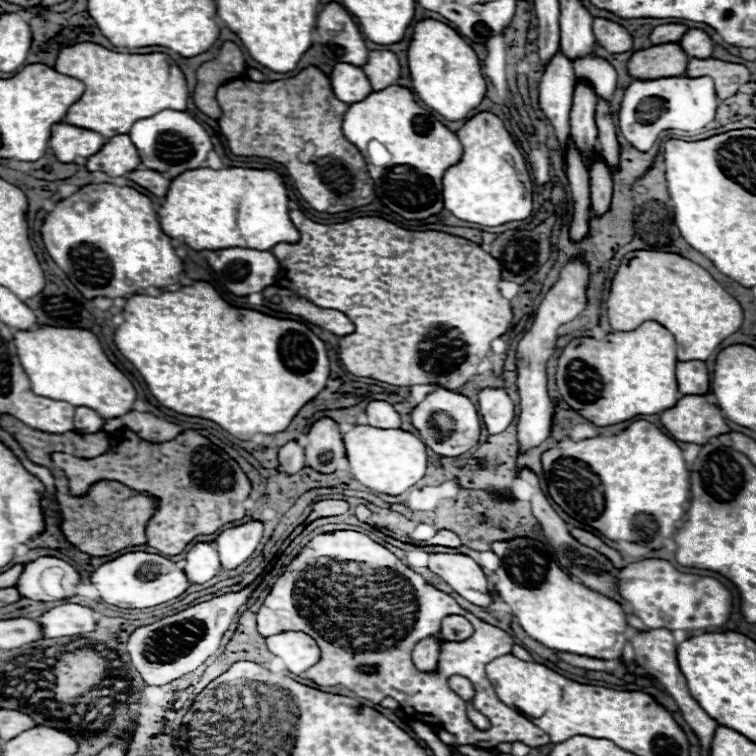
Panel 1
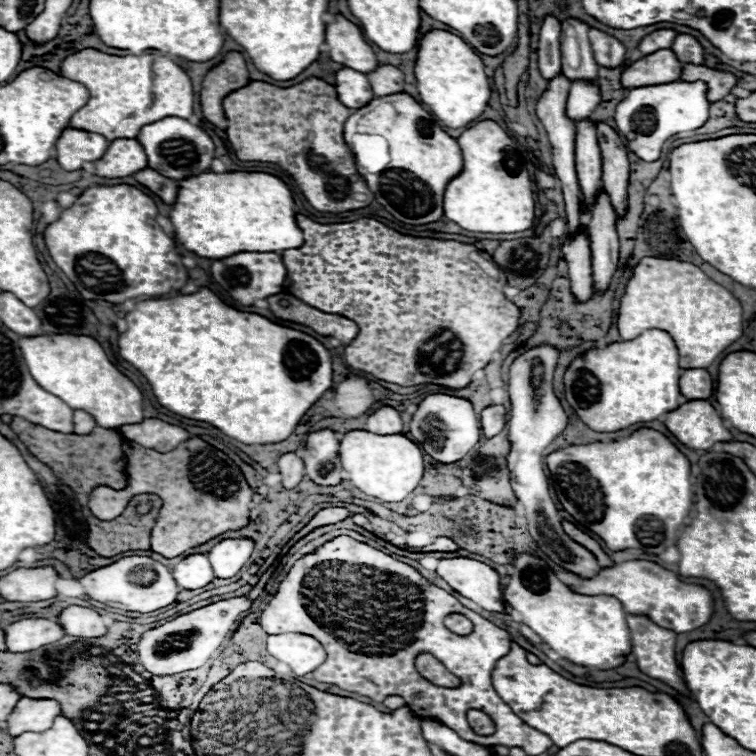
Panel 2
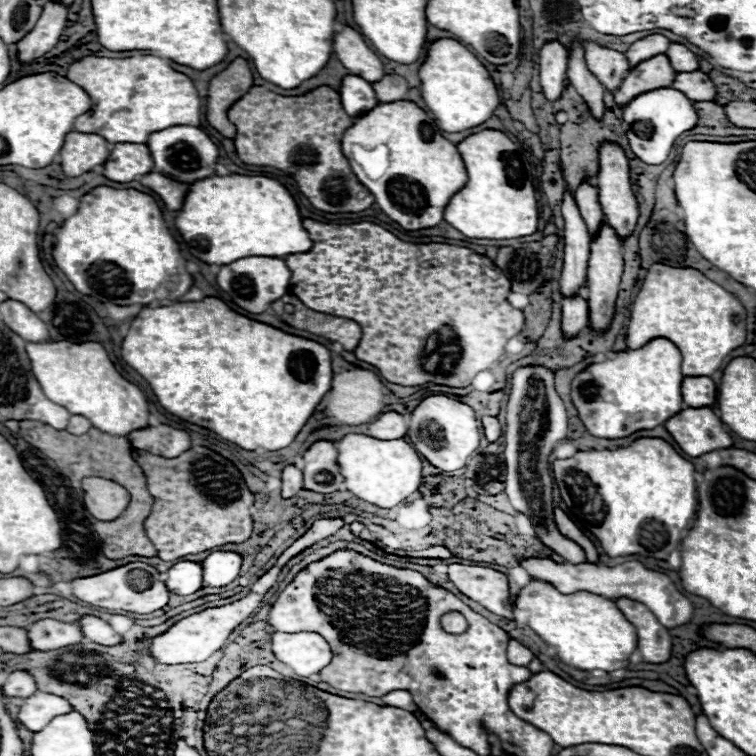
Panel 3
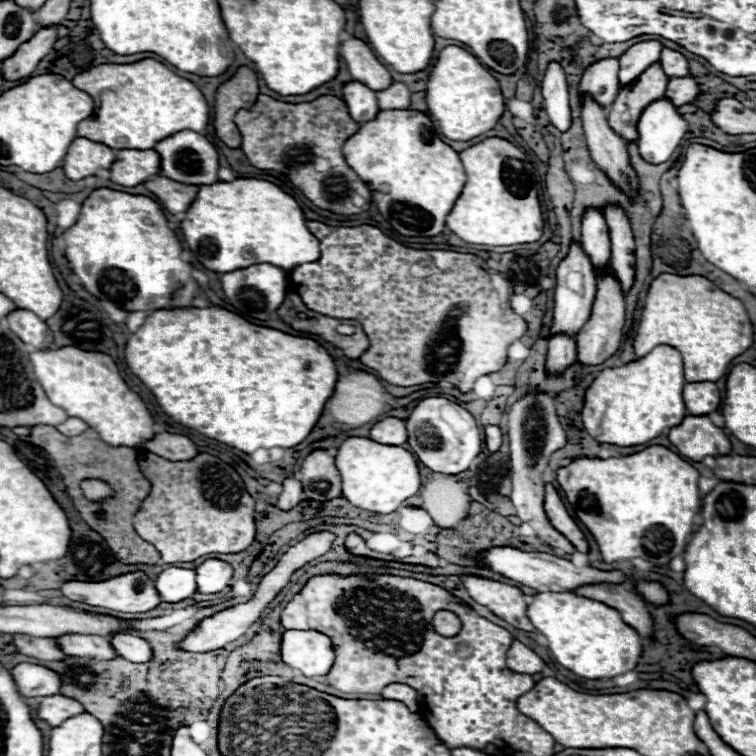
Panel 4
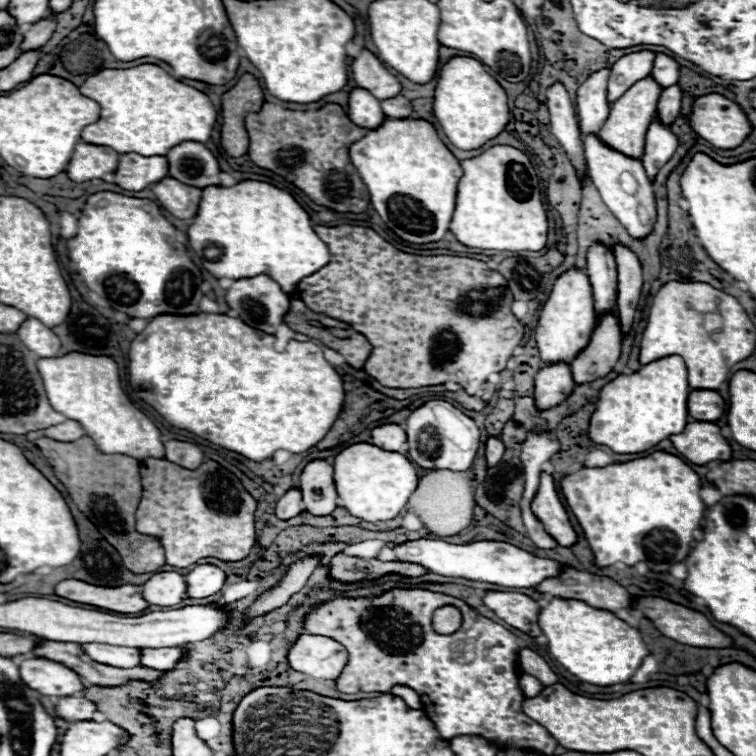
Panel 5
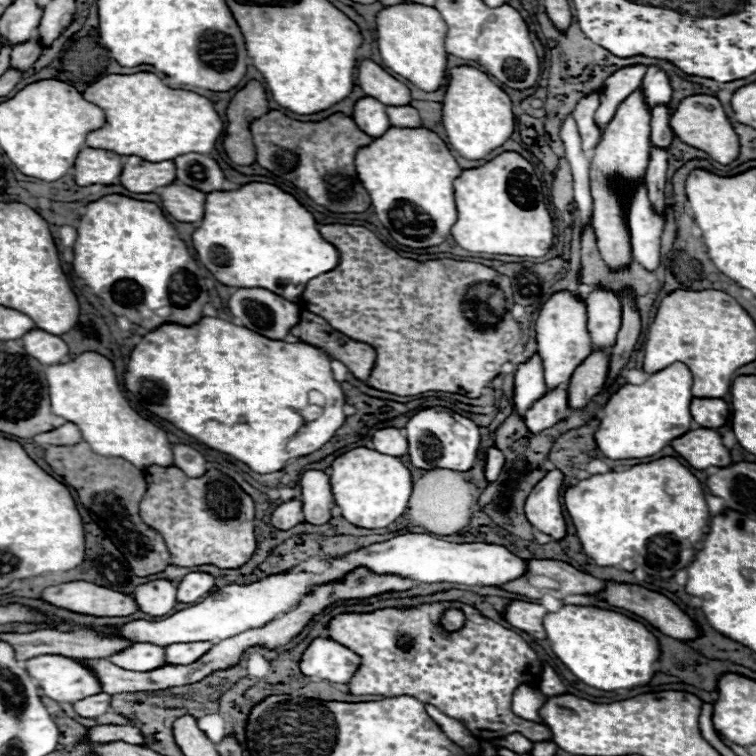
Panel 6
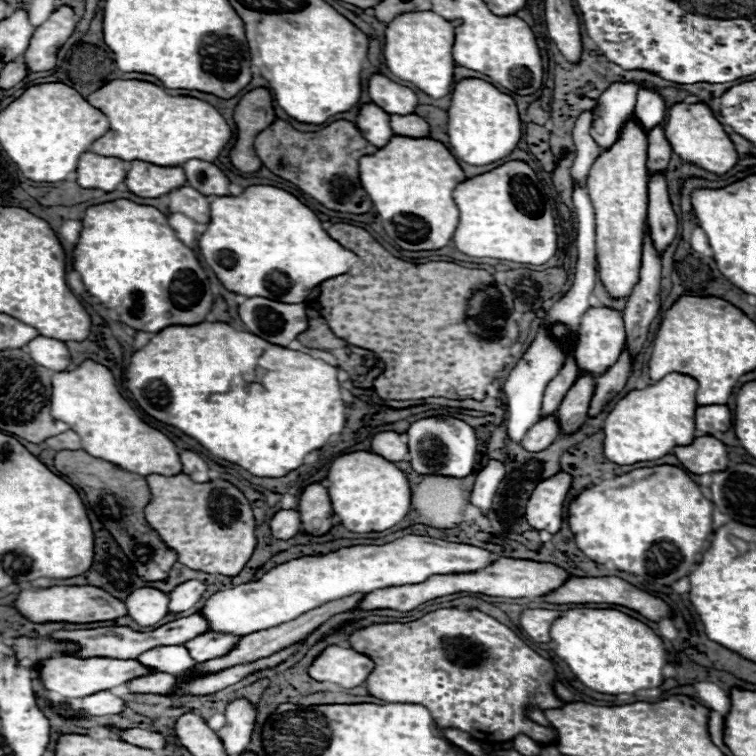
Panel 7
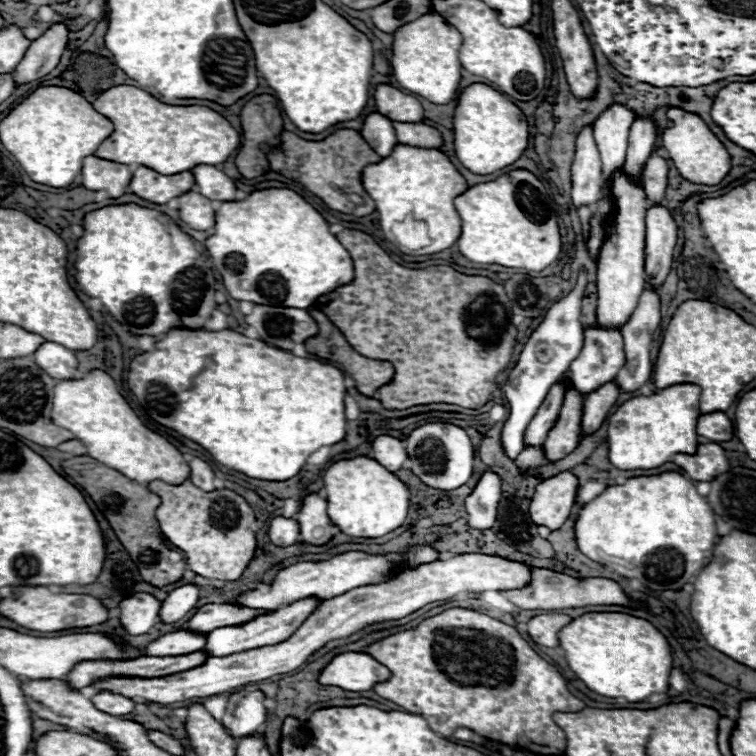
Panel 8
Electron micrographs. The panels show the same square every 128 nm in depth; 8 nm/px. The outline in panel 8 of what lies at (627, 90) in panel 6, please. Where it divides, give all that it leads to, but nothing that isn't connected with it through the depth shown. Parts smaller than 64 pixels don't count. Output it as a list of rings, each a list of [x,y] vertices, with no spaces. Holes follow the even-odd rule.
[[[624,104],[608,106],[594,122],[594,142],[602,156],[602,174],[604,182],[610,178],[610,172],[622,168],[628,148],[630,124],[634,112]]]

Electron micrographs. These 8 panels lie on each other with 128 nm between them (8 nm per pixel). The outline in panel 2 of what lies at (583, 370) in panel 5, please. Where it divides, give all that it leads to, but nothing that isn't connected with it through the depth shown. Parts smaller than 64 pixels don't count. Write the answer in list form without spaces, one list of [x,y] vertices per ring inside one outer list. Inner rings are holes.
[[[600,188],[590,212],[590,222],[588,222],[592,274],[594,274],[594,286],[598,290],[610,284],[610,278],[618,266],[618,236],[616,236],[614,222],[616,222],[614,206],[608,194]]]

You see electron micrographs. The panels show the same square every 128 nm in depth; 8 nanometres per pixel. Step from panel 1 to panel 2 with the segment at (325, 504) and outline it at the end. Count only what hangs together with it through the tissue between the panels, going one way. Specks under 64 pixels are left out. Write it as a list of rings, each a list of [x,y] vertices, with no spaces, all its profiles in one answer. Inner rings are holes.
[[[322,508],[298,534],[294,534],[292,536],[292,540],[284,546],[286,548],[286,552],[288,552],[288,548],[294,544],[294,542],[298,542],[300,538],[304,538],[308,532],[312,532],[314,528],[318,528],[318,526],[326,526],[326,524],[336,524],[336,522],[340,522],[340,520],[344,520],[348,516],[348,510],[346,508]]]

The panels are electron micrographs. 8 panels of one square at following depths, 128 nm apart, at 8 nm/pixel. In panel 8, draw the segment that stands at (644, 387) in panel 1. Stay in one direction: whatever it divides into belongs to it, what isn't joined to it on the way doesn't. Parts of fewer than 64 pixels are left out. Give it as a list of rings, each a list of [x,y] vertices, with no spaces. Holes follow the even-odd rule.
[[[674,384],[652,396],[634,396],[608,418],[608,460],[620,470],[656,468],[674,454],[694,454],[698,446],[696,420],[700,390],[694,384]]]

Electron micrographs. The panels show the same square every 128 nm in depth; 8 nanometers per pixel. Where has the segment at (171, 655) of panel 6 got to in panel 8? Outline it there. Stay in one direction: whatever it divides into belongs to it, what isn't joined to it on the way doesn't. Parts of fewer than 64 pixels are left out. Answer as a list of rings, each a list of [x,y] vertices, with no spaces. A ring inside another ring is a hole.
[[[308,598],[306,602],[296,602],[294,606],[286,606],[286,610],[278,610],[274,614],[260,616],[256,620],[250,620],[250,622],[242,624],[242,626],[226,626],[222,630],[212,630],[206,636],[204,652],[208,654],[208,658],[212,658],[212,656],[230,656],[234,652],[244,652],[244,650],[254,650],[254,648],[284,642],[290,634],[294,634],[294,630],[298,630],[298,626],[302,626],[302,622],[312,614],[312,610],[318,606],[318,602],[320,600]]]

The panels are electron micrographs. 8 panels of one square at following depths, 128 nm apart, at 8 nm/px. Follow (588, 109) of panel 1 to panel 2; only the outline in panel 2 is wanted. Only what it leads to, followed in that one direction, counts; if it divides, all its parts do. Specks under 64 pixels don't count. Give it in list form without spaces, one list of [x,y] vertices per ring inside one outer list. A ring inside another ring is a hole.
[[[588,118],[576,122],[576,172],[586,206],[592,208],[596,190],[602,188],[602,160],[596,138],[596,124]]]

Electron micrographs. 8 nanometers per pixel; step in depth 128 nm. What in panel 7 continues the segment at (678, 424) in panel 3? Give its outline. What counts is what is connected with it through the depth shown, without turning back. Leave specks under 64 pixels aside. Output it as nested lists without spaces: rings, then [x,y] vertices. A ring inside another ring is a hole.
[[[714,436],[694,438],[692,444],[676,446],[672,452],[692,474],[712,474],[726,470],[728,466],[726,444],[716,440]]]

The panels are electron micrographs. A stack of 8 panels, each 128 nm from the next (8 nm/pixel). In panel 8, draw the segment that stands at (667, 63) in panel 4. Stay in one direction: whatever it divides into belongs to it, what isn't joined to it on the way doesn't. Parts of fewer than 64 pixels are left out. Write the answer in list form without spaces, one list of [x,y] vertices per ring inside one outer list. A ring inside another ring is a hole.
[[[636,116],[630,126],[630,146],[626,154],[626,166],[624,170],[628,174],[642,174],[646,158],[650,156],[650,150],[656,142],[656,126],[652,118]]]

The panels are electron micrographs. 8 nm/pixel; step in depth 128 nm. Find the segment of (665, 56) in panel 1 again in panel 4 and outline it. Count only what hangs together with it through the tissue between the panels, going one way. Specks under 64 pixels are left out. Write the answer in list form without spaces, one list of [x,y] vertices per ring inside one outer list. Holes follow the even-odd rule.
[[[654,62],[648,66],[634,82],[624,86],[610,112],[608,122],[610,126],[624,138],[636,142],[636,120],[640,112],[652,102],[664,96],[664,90],[668,86],[668,76],[662,72],[660,62]]]

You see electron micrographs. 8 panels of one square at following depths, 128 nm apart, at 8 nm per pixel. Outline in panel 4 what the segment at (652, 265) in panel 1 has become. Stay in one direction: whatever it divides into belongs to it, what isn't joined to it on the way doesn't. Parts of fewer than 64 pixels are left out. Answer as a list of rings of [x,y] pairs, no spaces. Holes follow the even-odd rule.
[[[660,274],[652,280],[644,300],[634,336],[634,352],[640,358],[658,344],[668,344],[680,350],[686,382],[716,382],[726,374],[730,360],[750,348],[752,324],[744,304],[720,290],[708,278],[696,274],[686,278]]]

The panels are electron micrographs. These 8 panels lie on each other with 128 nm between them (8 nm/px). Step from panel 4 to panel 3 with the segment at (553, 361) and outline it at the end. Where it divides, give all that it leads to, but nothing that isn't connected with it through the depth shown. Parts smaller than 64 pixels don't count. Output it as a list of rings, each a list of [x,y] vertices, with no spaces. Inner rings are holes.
[[[578,292],[562,302],[562,330],[566,336],[576,334],[588,322],[588,300],[584,292]]]

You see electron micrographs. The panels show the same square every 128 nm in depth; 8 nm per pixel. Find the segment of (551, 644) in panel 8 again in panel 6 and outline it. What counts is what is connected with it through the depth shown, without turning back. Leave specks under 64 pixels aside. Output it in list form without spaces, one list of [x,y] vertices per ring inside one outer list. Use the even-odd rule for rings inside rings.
[[[512,600],[502,612],[502,616],[508,624],[512,624],[514,628],[520,628],[540,640],[546,638],[546,632],[542,626],[542,620],[546,614],[548,614],[548,610],[544,606],[532,604],[532,602],[522,602],[522,600]]]

